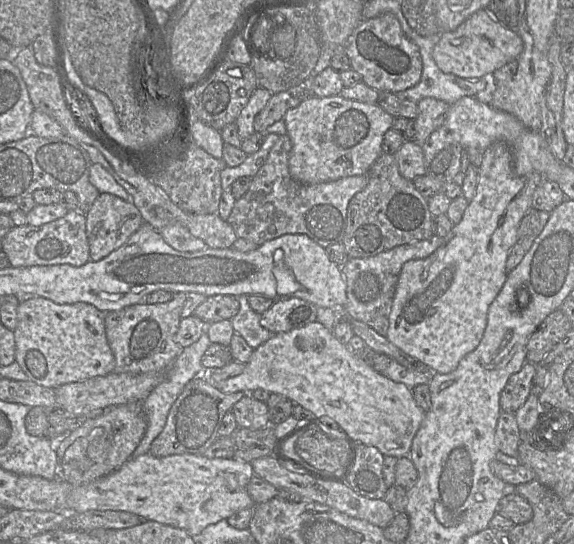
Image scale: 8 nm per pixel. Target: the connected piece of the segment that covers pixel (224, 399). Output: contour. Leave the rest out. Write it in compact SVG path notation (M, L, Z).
M200 376L188 382L171 406L165 426L153 440L148 453L155 457L202 453L219 438L218 430L226 412L245 395L252 392L222 393Z

